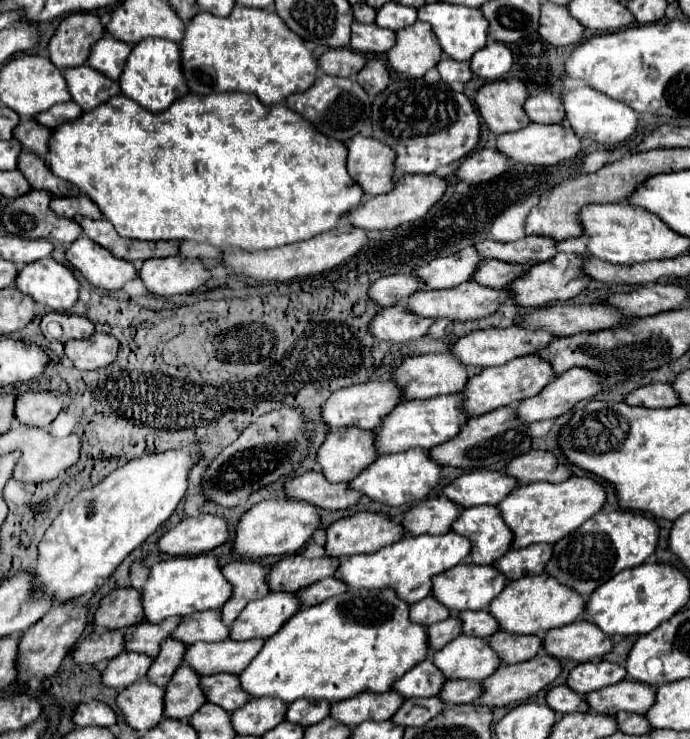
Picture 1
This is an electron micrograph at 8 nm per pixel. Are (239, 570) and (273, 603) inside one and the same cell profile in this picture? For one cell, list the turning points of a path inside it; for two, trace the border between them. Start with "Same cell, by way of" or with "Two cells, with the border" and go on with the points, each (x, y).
Two cells, with the border (230, 626), (251, 601), (266, 597), (270, 591)

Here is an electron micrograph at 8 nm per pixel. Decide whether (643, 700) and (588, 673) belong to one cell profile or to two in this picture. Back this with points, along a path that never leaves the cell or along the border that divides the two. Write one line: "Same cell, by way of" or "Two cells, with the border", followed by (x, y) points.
Two cells, with the border (586, 696), (591, 691), (598, 691), (603, 687), (615, 685), (615, 683), (620, 683), (628, 678)

